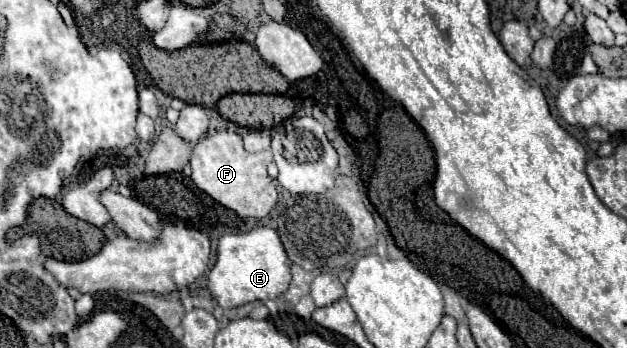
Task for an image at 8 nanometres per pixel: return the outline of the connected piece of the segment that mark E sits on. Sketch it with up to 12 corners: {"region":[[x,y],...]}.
{"region":[[272,227],[222,235],[206,273],[222,309],[274,299],[290,259]]}

